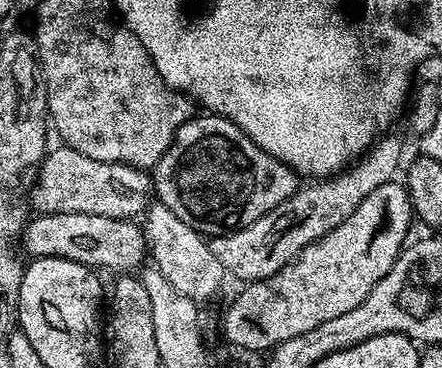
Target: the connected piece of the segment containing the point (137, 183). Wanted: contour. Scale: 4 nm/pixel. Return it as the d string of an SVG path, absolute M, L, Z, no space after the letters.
M64 144L58 147L58 150L50 149L35 170L37 183L33 186L31 206L37 209L38 215L79 212L133 220L148 210L151 201L148 173L136 166L124 166L122 162L91 160L91 156L83 156L83 152Z

